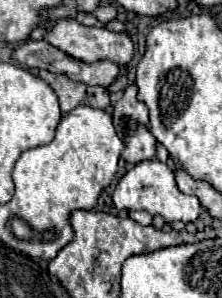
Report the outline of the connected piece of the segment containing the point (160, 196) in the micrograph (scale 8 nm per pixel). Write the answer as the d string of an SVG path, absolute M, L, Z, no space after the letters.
M150 159L150 161L142 161L138 165L134 165L118 181L118 185L112 193L112 201L114 201L114 207L118 211L122 211L122 209L126 209L126 211L148 211L150 215L164 217L164 221L194 223L202 213L202 205L198 203L198 199L194 195L180 193L176 187L172 169L158 159Z

